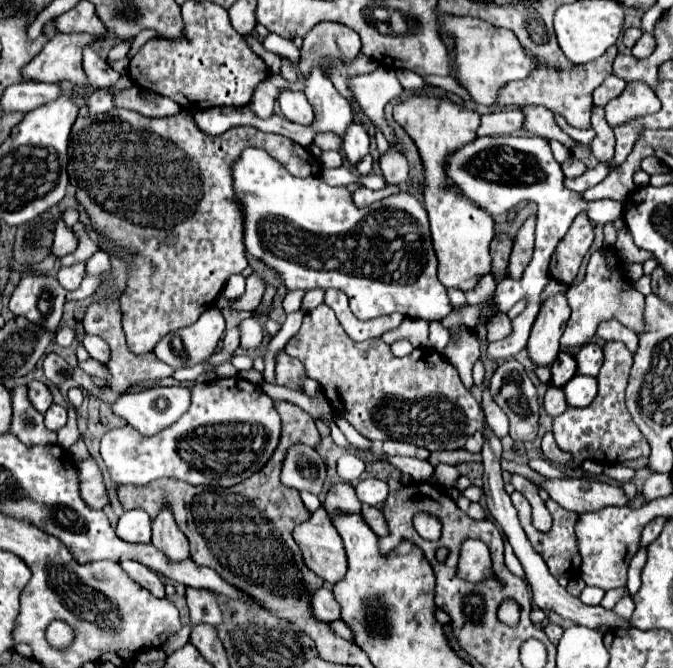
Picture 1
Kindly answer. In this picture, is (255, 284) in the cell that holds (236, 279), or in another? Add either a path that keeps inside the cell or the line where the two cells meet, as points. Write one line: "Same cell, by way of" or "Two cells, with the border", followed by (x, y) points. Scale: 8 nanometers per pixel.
Two cells, with the border (222, 293), (224, 294), (224, 297), (227, 297), (230, 301), (234, 301), (234, 299), (239, 299), (245, 293), (246, 279)

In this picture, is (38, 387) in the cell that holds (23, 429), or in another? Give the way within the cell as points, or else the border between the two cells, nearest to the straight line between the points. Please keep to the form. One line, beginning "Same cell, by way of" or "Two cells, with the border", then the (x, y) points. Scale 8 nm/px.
Two cells, with the border (26, 385), (28, 388), (28, 397), (31, 399), (32, 407), (35, 407), (40, 413), (44, 413)

